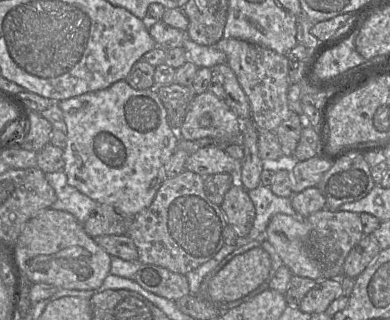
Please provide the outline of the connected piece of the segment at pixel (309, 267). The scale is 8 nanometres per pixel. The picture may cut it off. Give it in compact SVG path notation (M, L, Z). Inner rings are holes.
M276 214L267 226L264 238L270 242L277 254L282 259L283 264L289 268L293 275L307 277L317 280L332 279L324 278L321 268L310 256L307 250L307 236L310 233L310 225L306 219L292 217L286 214Z

